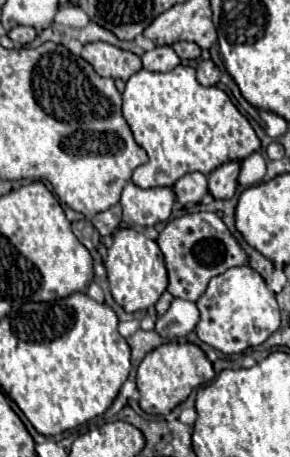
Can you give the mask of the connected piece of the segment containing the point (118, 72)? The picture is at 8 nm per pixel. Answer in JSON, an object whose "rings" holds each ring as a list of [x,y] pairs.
{"rings":[[[106,42],[86,44],[82,58],[92,64],[92,68],[104,78],[122,78],[124,82],[142,68],[142,62],[136,54],[110,46]]]}

